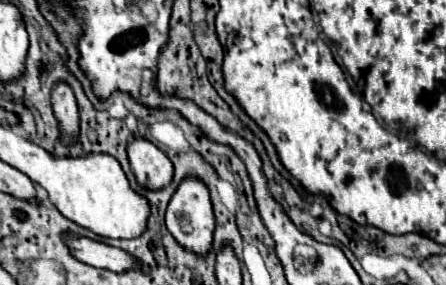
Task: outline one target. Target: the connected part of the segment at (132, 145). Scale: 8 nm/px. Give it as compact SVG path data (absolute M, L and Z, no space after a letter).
M132 137L128 143L128 159L140 185L148 189L166 187L172 181L172 163L168 155L144 137Z

